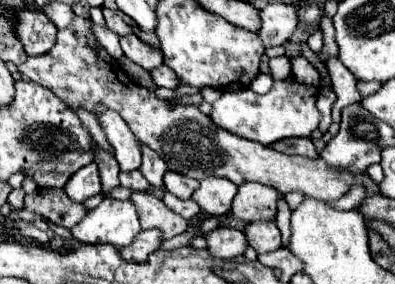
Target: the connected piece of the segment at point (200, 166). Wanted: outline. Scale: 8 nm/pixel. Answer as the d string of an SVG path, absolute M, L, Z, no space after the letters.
M77 16L75 28L59 32L57 44L49 52L41 56L29 56L23 64L17 66L17 70L21 76L49 88L55 96L65 100L69 108L85 108L91 112L91 104L103 104L103 108L117 110L135 138L159 152L159 156L163 156L165 164L173 172L197 180L207 176L221 176L237 186L243 182L259 182L273 186L283 194L297 190L317 200L337 200L355 182L365 184L369 192L379 192L379 186L375 186L367 174L347 176L347 180L343 180L343 176L329 172L327 164L323 164L319 158L311 160L301 156L285 156L259 142L223 132L223 128L215 128L215 124L211 124L211 120L201 114L197 106L179 106L159 100L151 90L131 82L125 70L117 64L119 62L111 58L91 34L91 22Z

